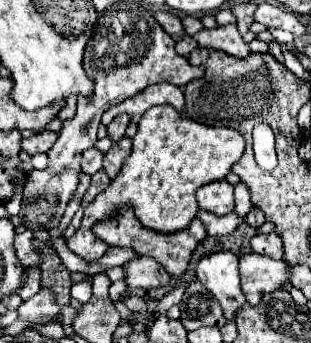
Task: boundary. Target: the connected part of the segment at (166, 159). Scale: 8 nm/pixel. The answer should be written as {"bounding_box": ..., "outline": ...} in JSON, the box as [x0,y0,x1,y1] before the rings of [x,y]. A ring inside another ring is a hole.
{"bounding_box":[67,106,245,262],"outline":[[[169,106],[149,108],[139,120],[131,154],[125,158],[107,190],[97,194],[89,208],[85,208],[79,230],[67,240],[69,250],[87,262],[99,260],[107,252],[109,244],[95,236],[93,226],[113,218],[125,206],[133,208],[137,220],[149,230],[161,234],[185,230],[199,210],[195,202],[197,188],[223,180],[231,172],[231,166],[243,156],[243,150],[245,140],[237,130],[197,124],[191,118],[183,118]]]}

